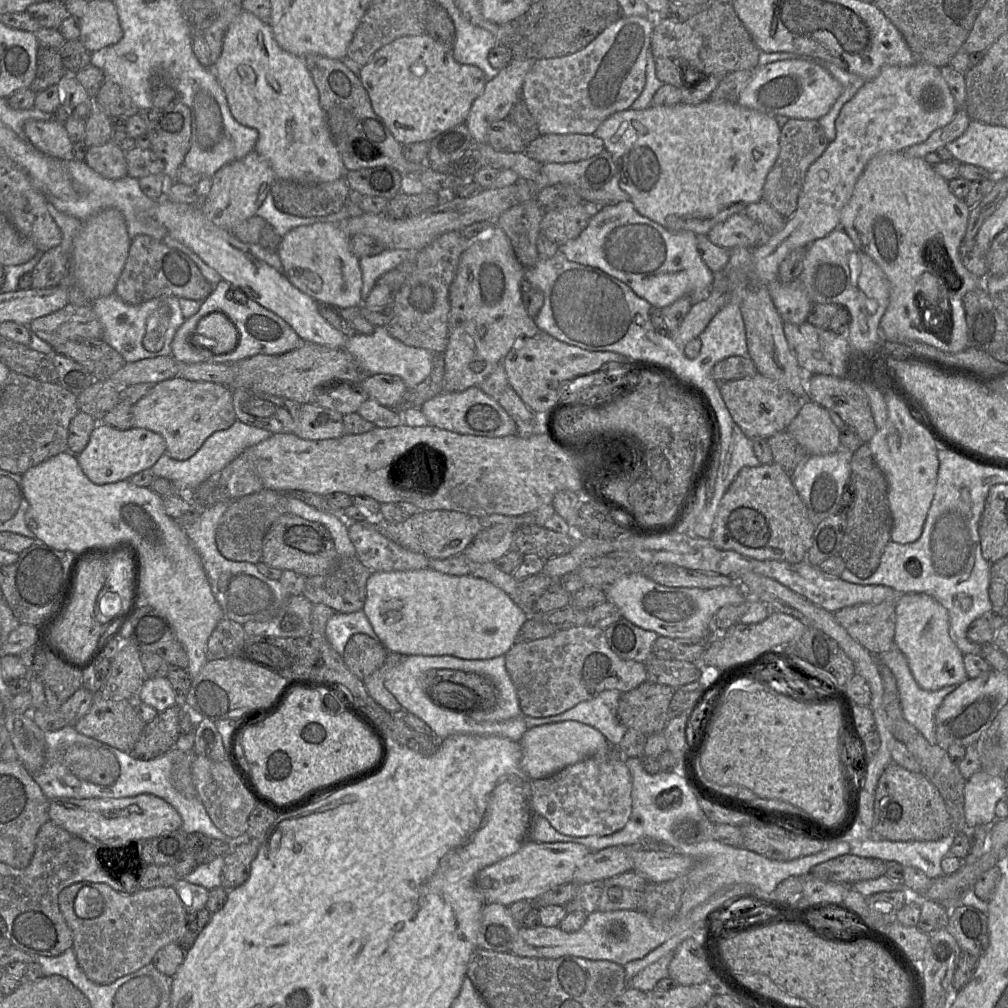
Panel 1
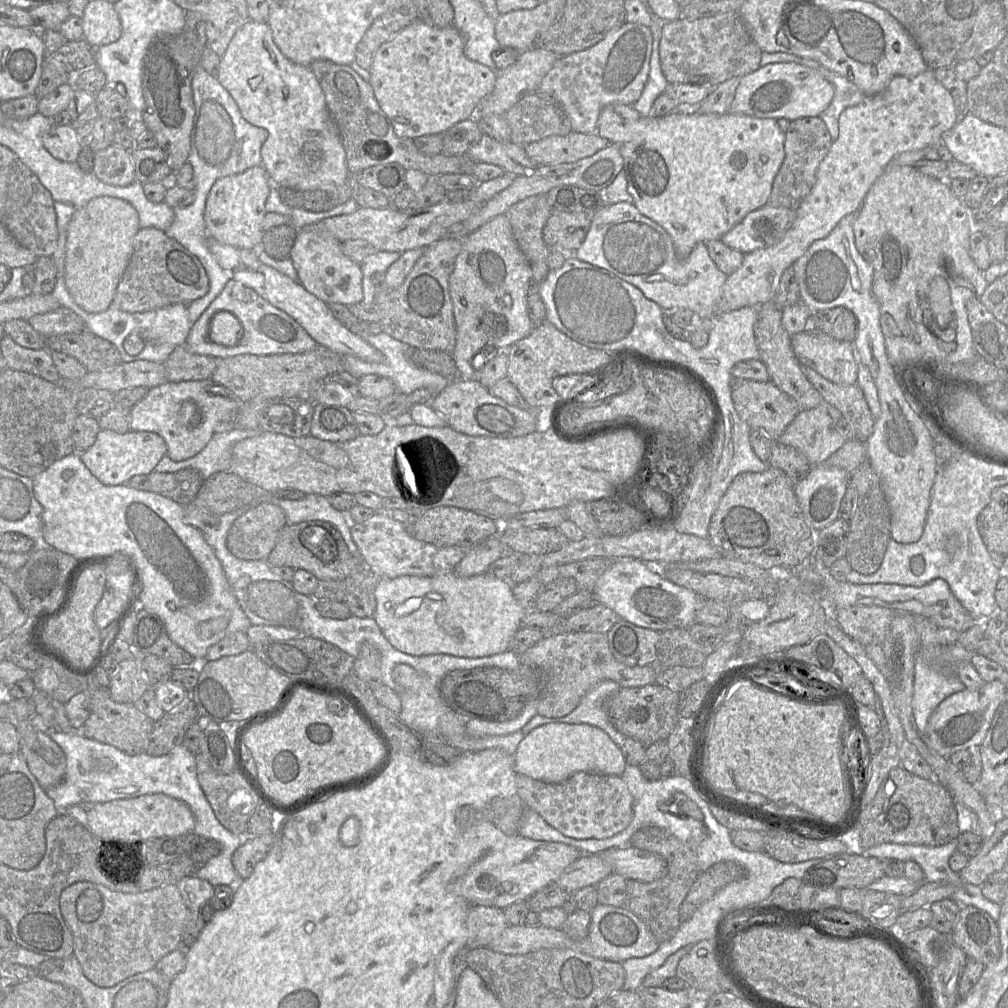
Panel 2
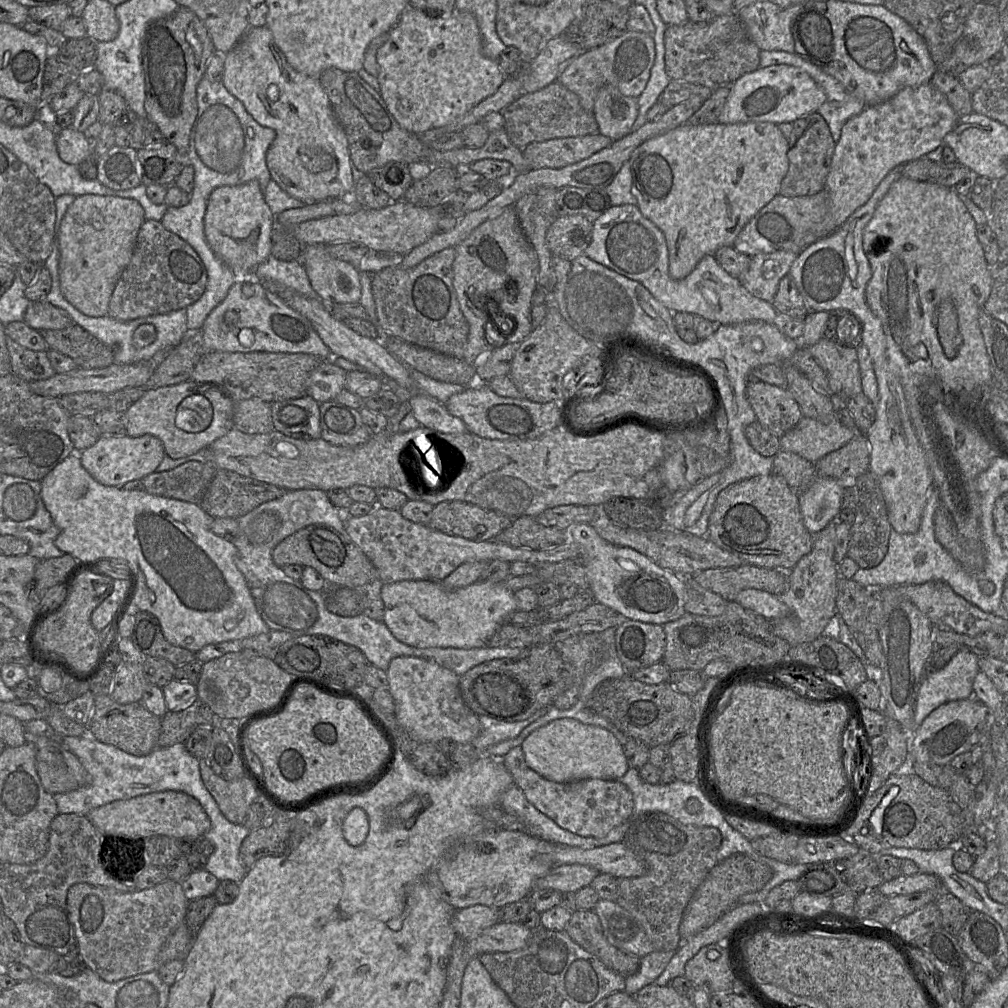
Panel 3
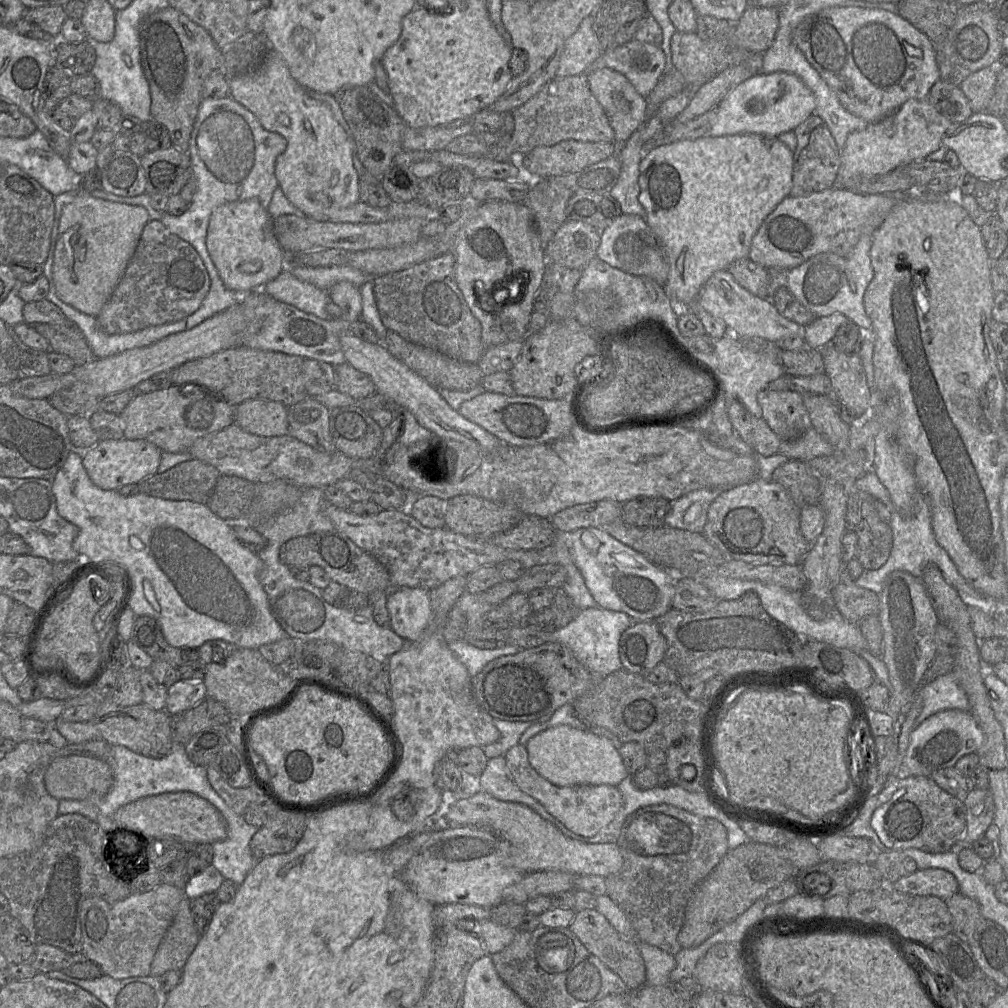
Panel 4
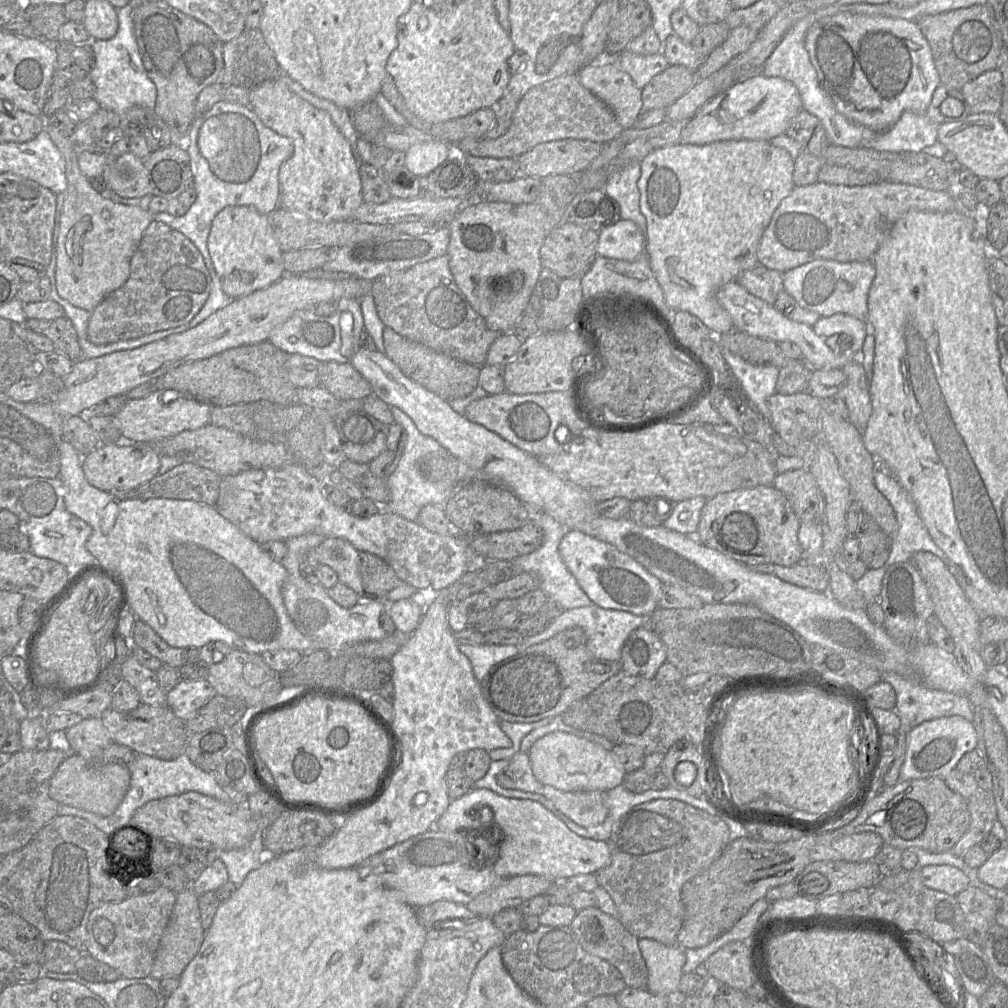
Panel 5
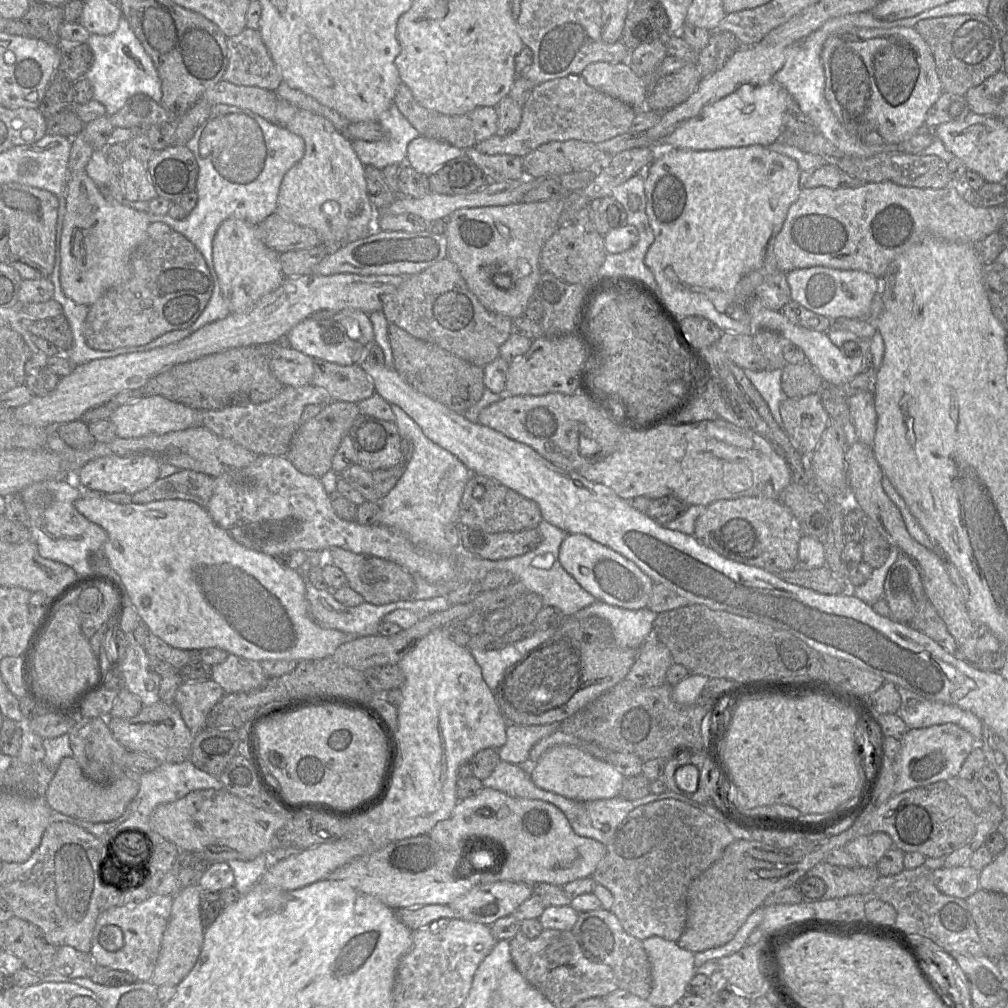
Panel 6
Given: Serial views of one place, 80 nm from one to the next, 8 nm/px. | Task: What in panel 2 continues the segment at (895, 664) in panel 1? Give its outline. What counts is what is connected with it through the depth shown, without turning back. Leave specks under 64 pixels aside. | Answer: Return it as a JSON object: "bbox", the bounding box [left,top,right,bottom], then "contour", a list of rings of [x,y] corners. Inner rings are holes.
{"bbox":[912,651,966,734],"contour":[[[917,651],[913,688],[912,713],[919,732],[923,734],[936,707],[945,698],[966,687],[956,675],[939,673],[931,668]]]}

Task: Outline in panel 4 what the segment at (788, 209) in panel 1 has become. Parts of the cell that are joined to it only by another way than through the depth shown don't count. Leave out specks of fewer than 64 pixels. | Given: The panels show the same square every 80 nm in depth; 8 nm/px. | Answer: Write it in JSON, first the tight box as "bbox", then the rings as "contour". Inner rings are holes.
{"bbox":[790,113,841,196],"contour":[[[814,113],[800,123],[793,132],[797,139],[797,148],[793,152],[793,186],[790,196],[809,196],[835,186],[841,165],[841,150],[825,121]]]}

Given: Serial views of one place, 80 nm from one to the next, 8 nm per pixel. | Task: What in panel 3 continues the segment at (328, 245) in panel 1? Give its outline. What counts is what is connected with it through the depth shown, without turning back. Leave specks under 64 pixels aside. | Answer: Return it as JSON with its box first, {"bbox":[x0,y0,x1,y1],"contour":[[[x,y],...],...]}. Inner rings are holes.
{"bbox":[300,245,360,304],"contour":[[[304,245],[300,262],[313,290],[325,304],[359,303],[360,272],[352,264],[333,258],[328,245]]]}

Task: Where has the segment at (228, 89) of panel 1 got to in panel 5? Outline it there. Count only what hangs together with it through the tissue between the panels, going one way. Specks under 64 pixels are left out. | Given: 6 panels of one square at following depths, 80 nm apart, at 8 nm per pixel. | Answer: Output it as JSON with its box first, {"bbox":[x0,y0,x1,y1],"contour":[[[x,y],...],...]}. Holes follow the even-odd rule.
{"bbox":[249,76,364,223],"contour":[[[280,76],[250,88],[249,107],[266,127],[281,136],[290,138],[294,145],[292,156],[282,163],[278,172],[280,207],[321,223],[352,220],[354,212],[364,202],[360,167],[350,143],[334,124],[329,113],[316,108],[292,92]]]}

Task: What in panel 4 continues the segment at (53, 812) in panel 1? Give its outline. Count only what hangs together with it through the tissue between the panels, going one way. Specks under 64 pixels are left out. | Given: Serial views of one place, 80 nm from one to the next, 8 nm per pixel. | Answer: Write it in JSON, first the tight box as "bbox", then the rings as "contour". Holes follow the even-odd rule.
{"bbox":[114,792,227,844],"contour":[[[190,792],[163,793],[148,796],[120,807],[114,813],[117,826],[141,831],[149,838],[172,838],[184,844],[213,844],[227,837],[225,819],[206,799]]]}

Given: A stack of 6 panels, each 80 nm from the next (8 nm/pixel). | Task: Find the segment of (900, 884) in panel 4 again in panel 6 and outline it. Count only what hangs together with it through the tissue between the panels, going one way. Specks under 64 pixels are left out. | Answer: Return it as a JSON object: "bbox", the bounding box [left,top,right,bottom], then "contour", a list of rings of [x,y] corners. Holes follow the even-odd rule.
{"bbox":[932,864,980,900],"contour":[[[968,864],[942,867],[932,871],[937,889],[948,896],[966,900],[980,888],[979,872]]]}

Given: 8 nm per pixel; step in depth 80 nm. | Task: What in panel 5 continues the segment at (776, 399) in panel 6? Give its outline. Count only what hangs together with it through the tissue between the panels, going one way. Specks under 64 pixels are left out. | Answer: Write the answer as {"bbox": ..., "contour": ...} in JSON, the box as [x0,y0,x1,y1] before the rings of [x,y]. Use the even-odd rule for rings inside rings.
{"bbox":[722,348,780,421],"contour":[[[722,348],[722,355],[747,399],[766,420],[771,421],[767,399],[776,393],[775,387],[780,368],[751,364],[724,348]]]}

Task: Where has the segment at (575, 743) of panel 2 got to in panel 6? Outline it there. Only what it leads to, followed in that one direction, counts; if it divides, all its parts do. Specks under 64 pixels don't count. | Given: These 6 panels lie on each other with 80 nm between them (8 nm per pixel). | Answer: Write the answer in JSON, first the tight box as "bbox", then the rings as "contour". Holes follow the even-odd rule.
{"bbox":[530,745,625,802],"contour":[[[558,745],[548,749],[532,764],[530,777],[539,788],[580,802],[618,796],[625,778],[611,764],[571,745]]]}

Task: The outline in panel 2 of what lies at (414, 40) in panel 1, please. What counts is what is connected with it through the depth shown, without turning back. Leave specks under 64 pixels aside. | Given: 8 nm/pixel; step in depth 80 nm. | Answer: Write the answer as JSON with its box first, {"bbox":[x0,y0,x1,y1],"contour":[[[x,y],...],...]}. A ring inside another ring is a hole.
{"bbox":[369,20,497,139],"contour":[[[422,20],[406,26],[383,43],[376,51],[369,71],[369,83],[394,132],[399,137],[412,139],[444,133],[458,122],[474,117],[479,103],[493,90],[497,78],[497,72],[465,55],[463,37],[455,26],[436,28]]]}

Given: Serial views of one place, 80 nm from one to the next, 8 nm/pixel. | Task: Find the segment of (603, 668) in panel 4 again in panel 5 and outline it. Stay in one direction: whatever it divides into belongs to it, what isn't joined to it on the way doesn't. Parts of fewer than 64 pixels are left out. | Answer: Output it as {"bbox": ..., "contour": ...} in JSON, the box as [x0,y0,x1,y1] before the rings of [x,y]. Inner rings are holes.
{"bbox":[516,604,647,661],"contour":[[[592,604],[566,610],[562,615],[552,620],[541,633],[524,637],[523,641],[516,647],[521,652],[528,647],[547,641],[563,630],[581,628],[586,635],[586,648],[594,658],[604,661],[620,661],[625,641],[635,629],[647,625],[647,618],[621,610],[604,609]]]}

